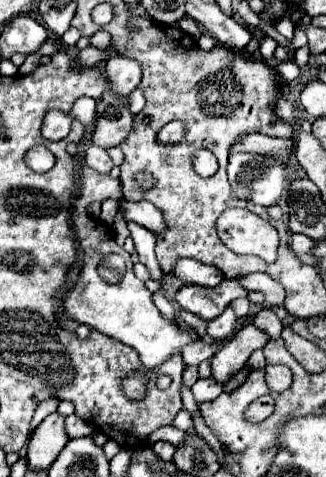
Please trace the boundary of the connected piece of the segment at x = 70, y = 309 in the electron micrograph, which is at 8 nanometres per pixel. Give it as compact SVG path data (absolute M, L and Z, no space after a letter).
M82 167L82 187L80 195L74 199L72 227L78 245L84 253L84 265L76 285L62 295L62 305L64 313L76 323L84 323L92 329L98 329L100 333L122 341L124 345L130 345L138 351L142 367L138 371L132 371L132 377L122 379L122 391L128 399L140 401L146 393L147 382L144 375L150 373L162 361L166 361L172 353L192 343L196 335L192 333L192 329L186 329L184 325L174 325L160 315L152 301L152 293L140 279L136 279L132 271L130 253L114 241L112 227L102 221L96 221L86 213L86 205L92 201L102 201L102 197L122 197L120 181L108 175L98 175L90 167Z

